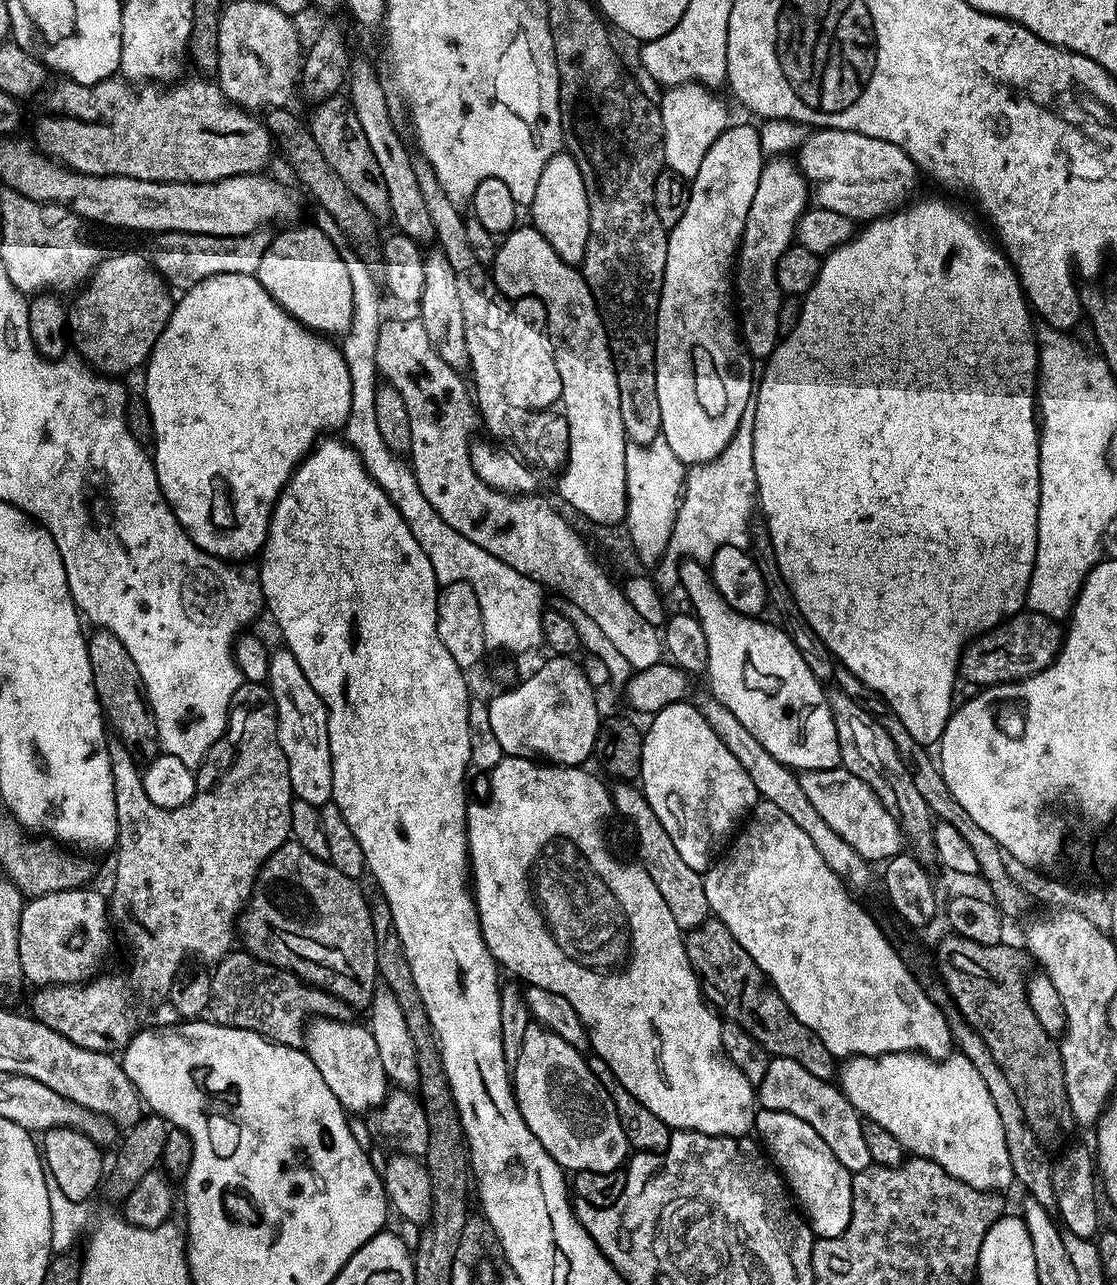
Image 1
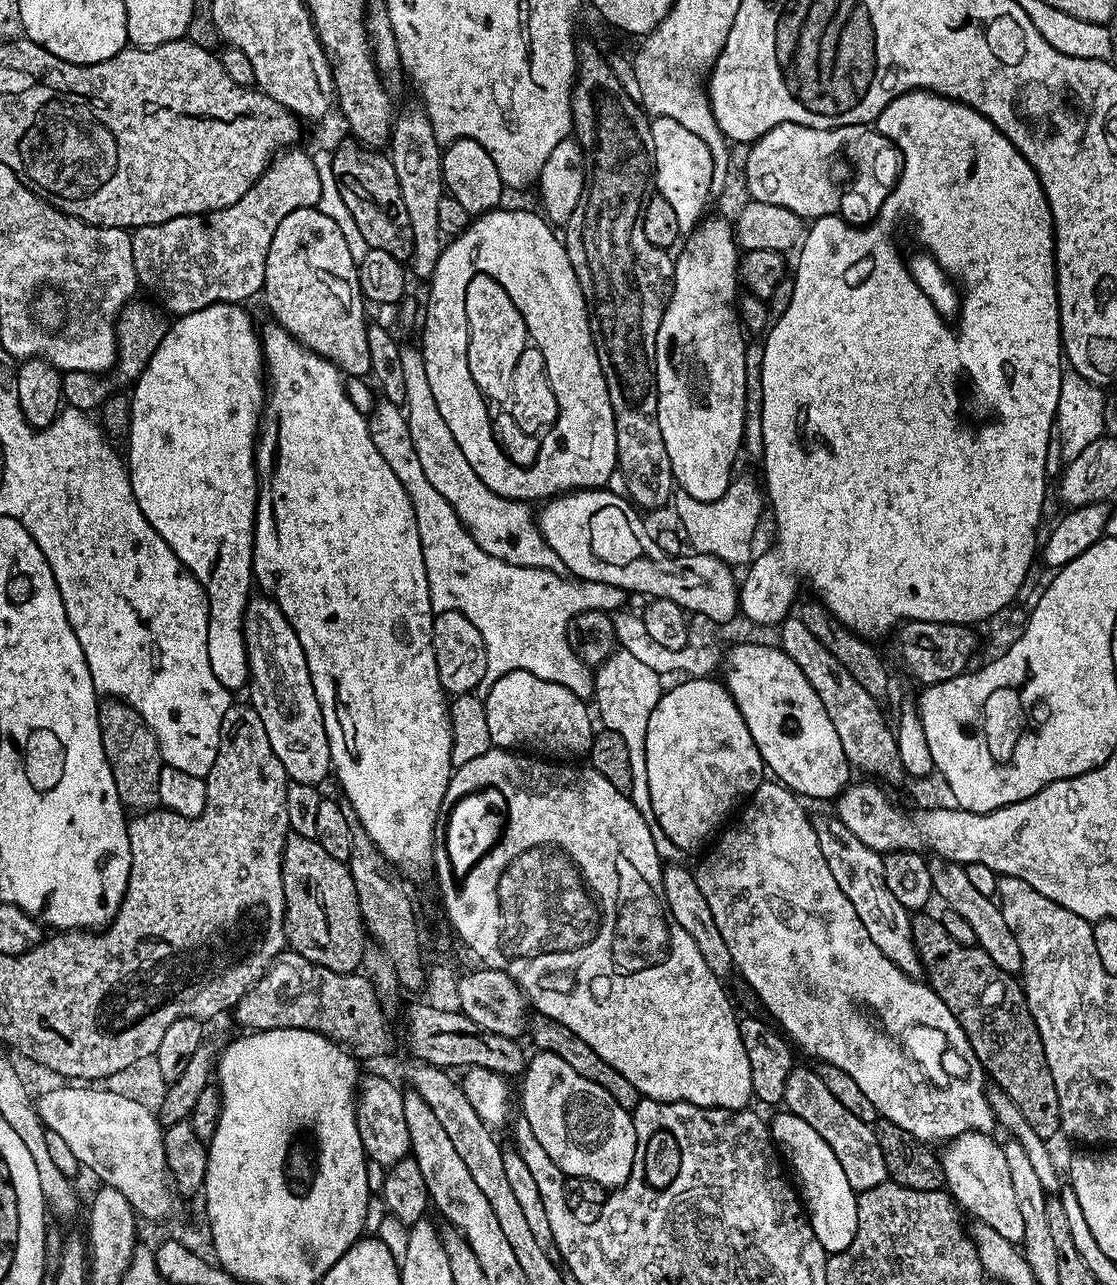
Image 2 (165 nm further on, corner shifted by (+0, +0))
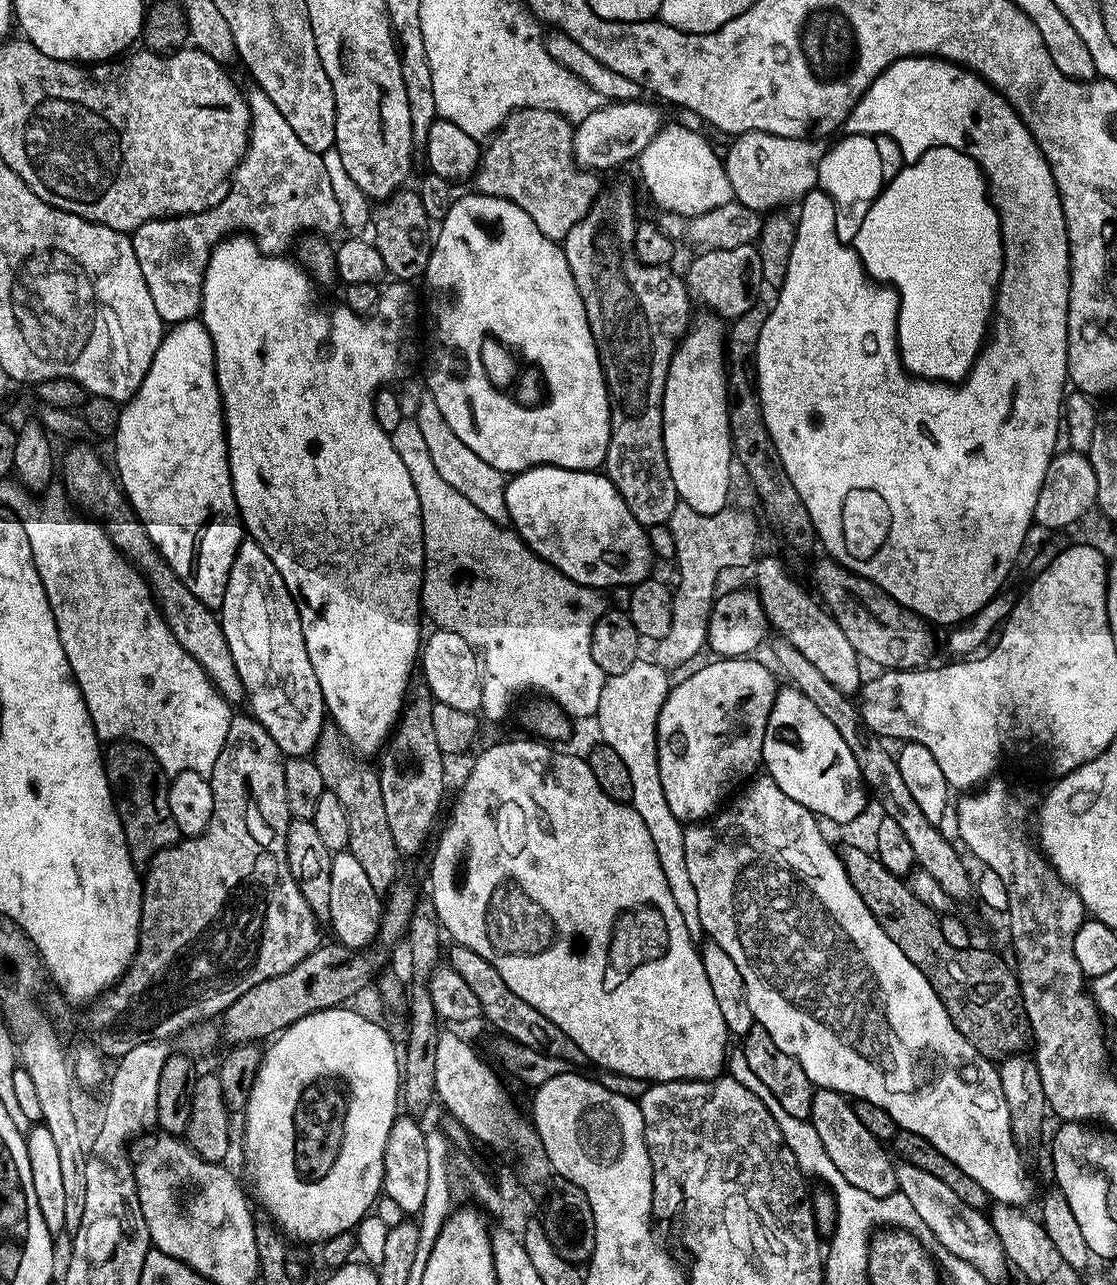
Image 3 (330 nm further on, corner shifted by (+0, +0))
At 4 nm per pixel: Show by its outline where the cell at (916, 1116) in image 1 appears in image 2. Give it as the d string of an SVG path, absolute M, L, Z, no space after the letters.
M967 1132L947 1141L945 1152L940 1156L944 1167L944 1182L953 1200L965 1213L968 1212L979 1223L990 1226L997 1234L1002 1234L1012 1244L1019 1245L1026 1234L1018 1198L1014 1195L1014 1182L1006 1163L1006 1154L999 1143L992 1141L991 1135L982 1132Z

